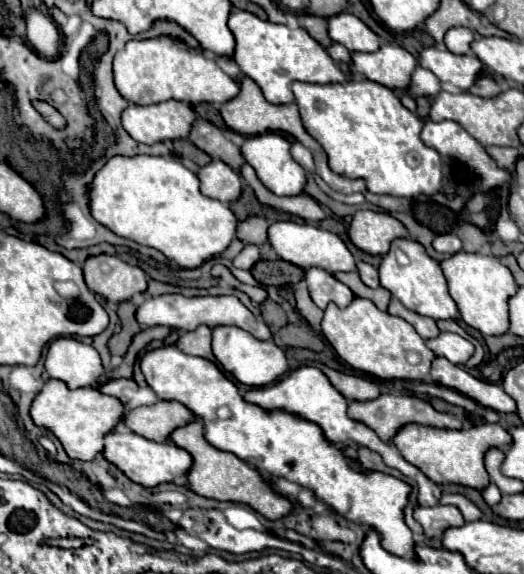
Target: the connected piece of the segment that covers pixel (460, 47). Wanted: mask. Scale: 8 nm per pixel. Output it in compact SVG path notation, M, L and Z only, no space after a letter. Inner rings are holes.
M450 28L444 36L446 48L454 54L470 54L472 40L474 40L474 32L468 28Z

